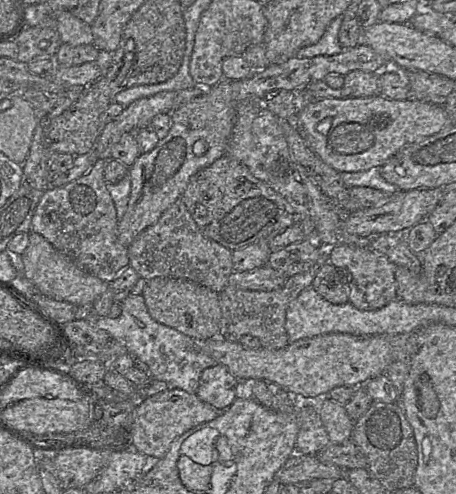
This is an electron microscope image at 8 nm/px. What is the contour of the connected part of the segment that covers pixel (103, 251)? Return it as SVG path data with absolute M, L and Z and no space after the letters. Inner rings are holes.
M100 157L88 173L62 187L49 186L43 192L35 209L30 228L30 232L44 237L55 249L73 260L85 273L106 283L111 283L121 271L129 266L128 248L118 241L116 209L104 178L104 169L109 158Z

